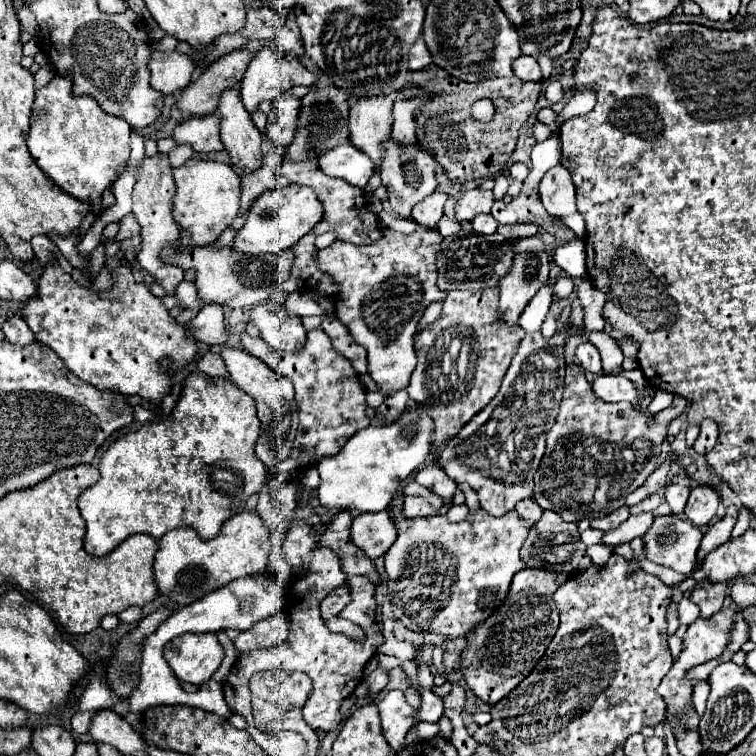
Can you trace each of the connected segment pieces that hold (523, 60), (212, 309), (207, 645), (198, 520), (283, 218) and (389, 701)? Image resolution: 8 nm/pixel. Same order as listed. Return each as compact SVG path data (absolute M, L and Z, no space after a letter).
M520 55L512 63L512 69L514 69L514 75L520 77L520 79L526 79L526 81L542 81L542 71L540 71L540 65L538 65L538 61L534 57Z
M206 305L198 315L188 323L188 329L194 331L194 337L208 345L224 345L228 333L224 327L224 315L220 305Z
M182 633L164 647L164 659L180 681L200 685L220 667L224 657L216 633Z
M200 371L192 373L184 381L182 397L166 421L142 425L138 431L118 437L104 451L98 463L100 481L78 497L78 507L86 521L84 549L94 557L104 557L130 535L146 533L162 539L162 535L180 527L194 529L204 541L216 537L222 523L238 515L246 499L258 493L266 481L264 465L254 455L258 431L260 419L256 417L256 401L250 395L234 387L232 381L208 377Z
M288 185L288 187L276 187L260 195L254 205L250 207L248 219L244 227L236 233L234 239L234 251L242 253L278 253L284 249L290 249L296 245L306 233L314 229L316 223L320 223L324 213L322 203L318 203L318 197L314 195L314 189L302 187L302 185Z
M402 691L384 693L378 701L382 733L394 751L402 751L406 747L404 737L414 725L414 709L406 703Z

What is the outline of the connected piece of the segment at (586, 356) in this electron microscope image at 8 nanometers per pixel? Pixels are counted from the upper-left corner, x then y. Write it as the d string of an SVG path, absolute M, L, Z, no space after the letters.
M582 343L582 345L578 345L578 349L576 349L576 357L578 357L578 361L580 361L580 365L586 369L586 371L590 371L590 373L602 373L602 361L600 361L600 353L598 353L598 349L592 345L592 343Z

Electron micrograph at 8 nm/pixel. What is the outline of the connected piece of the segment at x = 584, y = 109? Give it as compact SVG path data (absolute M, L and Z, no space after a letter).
M576 91L576 95L566 103L564 111L558 115L558 123L564 123L566 119L586 115L596 105L596 93L594 91Z

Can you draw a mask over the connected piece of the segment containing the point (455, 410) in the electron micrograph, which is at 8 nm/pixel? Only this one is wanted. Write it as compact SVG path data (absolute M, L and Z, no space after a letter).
M498 287L448 293L440 317L416 335L418 365L406 389L412 403L422 405L434 419L432 445L436 449L444 449L496 397L525 335L519 325L504 325L498 313Z

